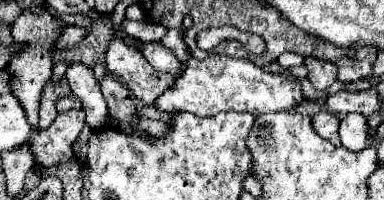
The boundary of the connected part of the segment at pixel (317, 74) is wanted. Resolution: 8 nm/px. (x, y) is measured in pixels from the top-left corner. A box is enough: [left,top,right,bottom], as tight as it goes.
[305,56,337,90]

